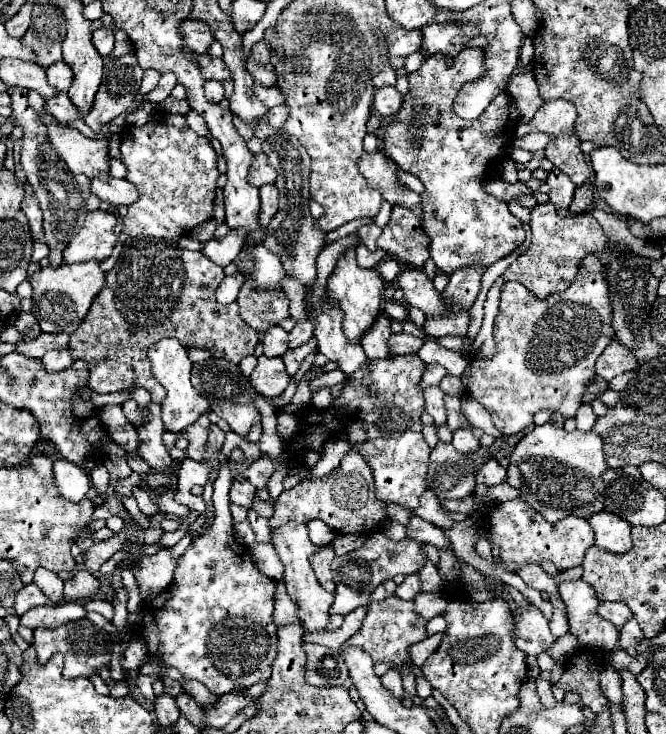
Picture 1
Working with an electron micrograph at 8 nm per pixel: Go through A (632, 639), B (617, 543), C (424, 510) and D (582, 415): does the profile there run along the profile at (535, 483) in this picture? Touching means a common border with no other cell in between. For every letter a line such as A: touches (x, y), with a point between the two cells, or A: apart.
A: apart
B: touches (594, 513)
C: apart
D: touches (584, 430)

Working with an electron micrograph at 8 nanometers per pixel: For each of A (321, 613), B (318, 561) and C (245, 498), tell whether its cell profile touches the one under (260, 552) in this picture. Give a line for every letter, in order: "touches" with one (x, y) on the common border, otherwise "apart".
A: touches (279, 559)
B: apart
C: apart

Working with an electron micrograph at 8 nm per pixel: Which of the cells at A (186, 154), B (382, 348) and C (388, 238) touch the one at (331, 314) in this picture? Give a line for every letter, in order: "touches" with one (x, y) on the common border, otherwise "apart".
A: apart
B: touches (364, 351)
C: apart

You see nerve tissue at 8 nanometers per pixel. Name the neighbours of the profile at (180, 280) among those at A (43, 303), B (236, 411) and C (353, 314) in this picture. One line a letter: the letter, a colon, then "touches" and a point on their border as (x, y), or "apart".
A: touches (90, 305)
B: touches (225, 358)
C: apart

